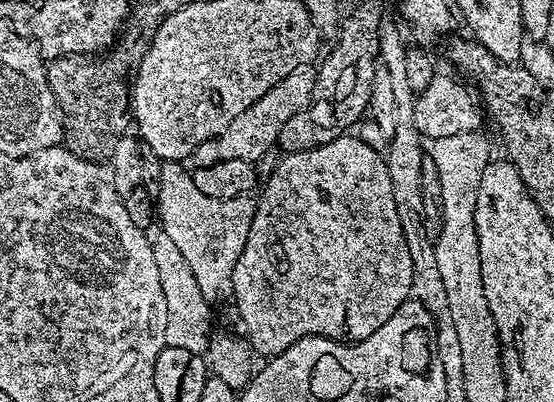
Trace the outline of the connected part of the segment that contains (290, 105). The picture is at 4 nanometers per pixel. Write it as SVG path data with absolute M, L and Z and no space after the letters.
M300 66L282 80L278 80L278 84L274 84L274 88L270 88L270 92L266 92L261 98L254 100L254 104L250 104L250 108L246 108L246 112L238 112L238 116L234 116L234 120L230 120L230 124L226 124L226 128L216 139L221 158L246 160L253 164L259 163L259 158L268 149L276 146L276 137L278 132L282 132L282 124L286 124L286 120L290 120L290 116L294 116L294 112L302 112L307 108L315 92L316 71L312 66Z

